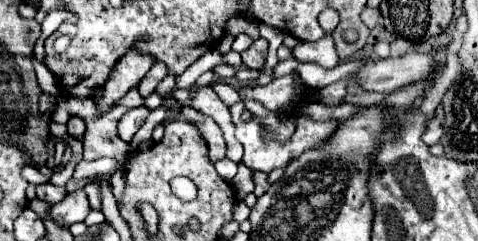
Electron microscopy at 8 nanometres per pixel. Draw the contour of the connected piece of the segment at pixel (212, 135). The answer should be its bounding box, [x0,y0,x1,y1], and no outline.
[181,106,225,164]

